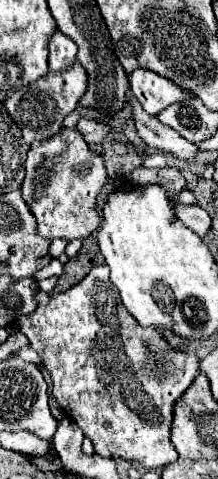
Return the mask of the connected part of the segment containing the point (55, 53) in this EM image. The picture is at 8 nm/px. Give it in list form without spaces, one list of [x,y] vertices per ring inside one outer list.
[[[59,30],[49,38],[47,50],[49,50],[49,68],[53,72],[59,72],[71,66],[77,56],[77,44]]]

